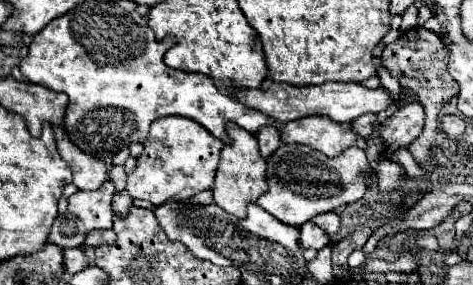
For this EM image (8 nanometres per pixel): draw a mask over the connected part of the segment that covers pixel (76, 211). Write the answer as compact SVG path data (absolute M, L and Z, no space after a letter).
M112 179L96 191L76 191L68 197L68 217L58 217L48 235L50 243L62 249L78 247L92 229L112 227L112 197L116 189Z

